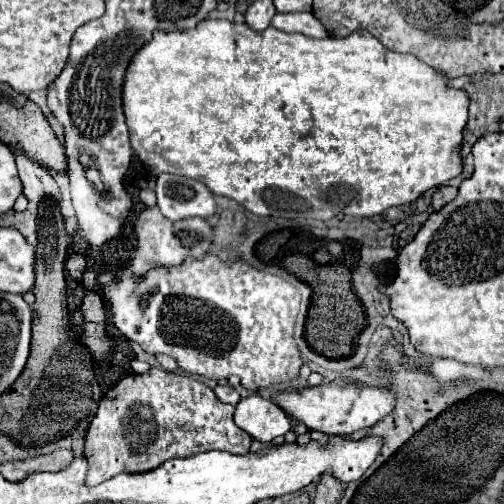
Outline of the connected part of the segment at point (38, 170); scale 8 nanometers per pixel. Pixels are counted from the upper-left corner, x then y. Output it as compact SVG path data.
M24 154L16 156L16 164L18 164L18 172L20 172L20 180L22 180L22 194L38 204L46 198L54 200L56 204L62 202L62 194L58 184L52 180L52 176L48 174L46 168L34 164L32 160L28 160Z

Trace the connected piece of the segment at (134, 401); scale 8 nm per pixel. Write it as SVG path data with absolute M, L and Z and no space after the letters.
M150 368L148 374L126 376L112 390L104 394L98 412L88 426L84 456L90 468L88 468L86 484L100 484L116 476L118 472L146 472L170 458L194 456L214 448L226 450L230 454L244 455L250 451L252 438L234 424L232 414L234 414L232 404L220 402L212 392L212 388L208 388L204 382L192 376L166 372L162 368Z

